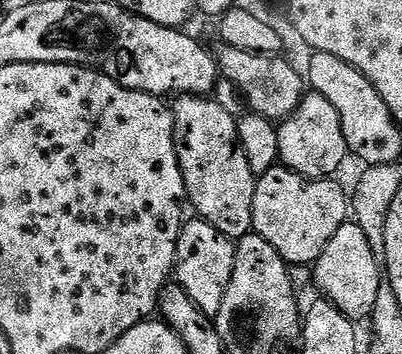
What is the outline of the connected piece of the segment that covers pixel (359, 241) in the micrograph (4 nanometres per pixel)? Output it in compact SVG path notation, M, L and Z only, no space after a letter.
M355 221L344 223L342 229L334 233L330 245L322 249L322 257L316 259L311 271L312 279L320 290L319 294L342 309L348 319L361 321L360 319L367 320L371 316L374 301L378 301L382 265L374 257L374 249L370 249L366 233L362 233Z

